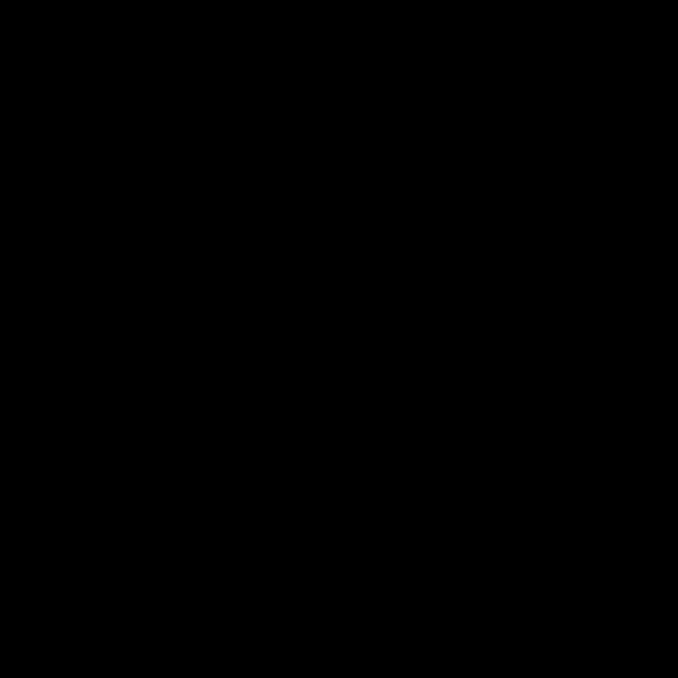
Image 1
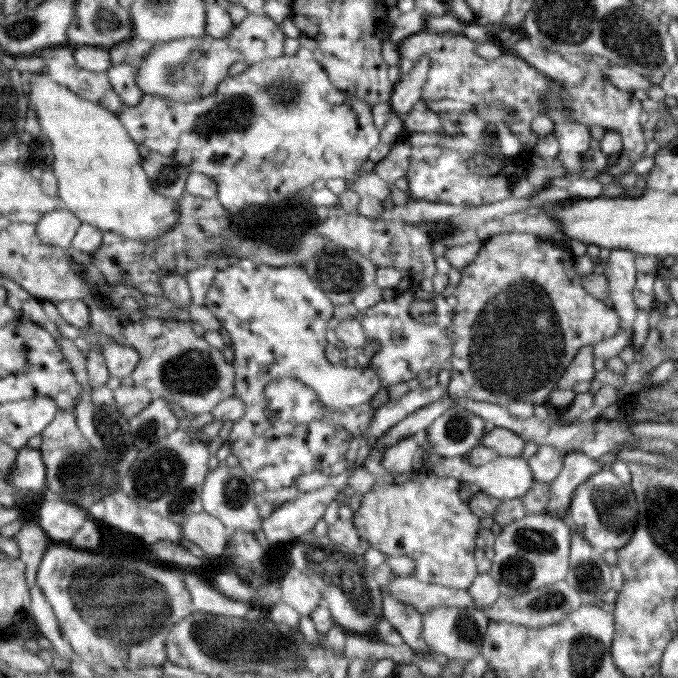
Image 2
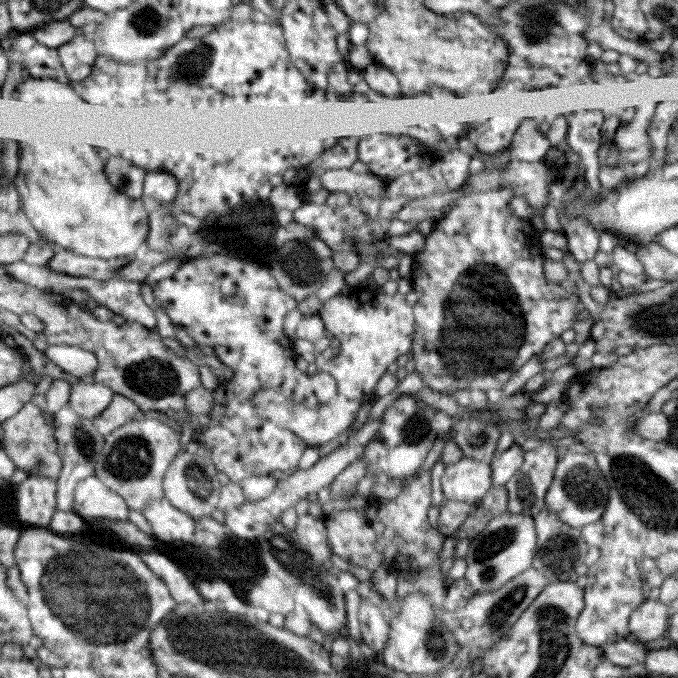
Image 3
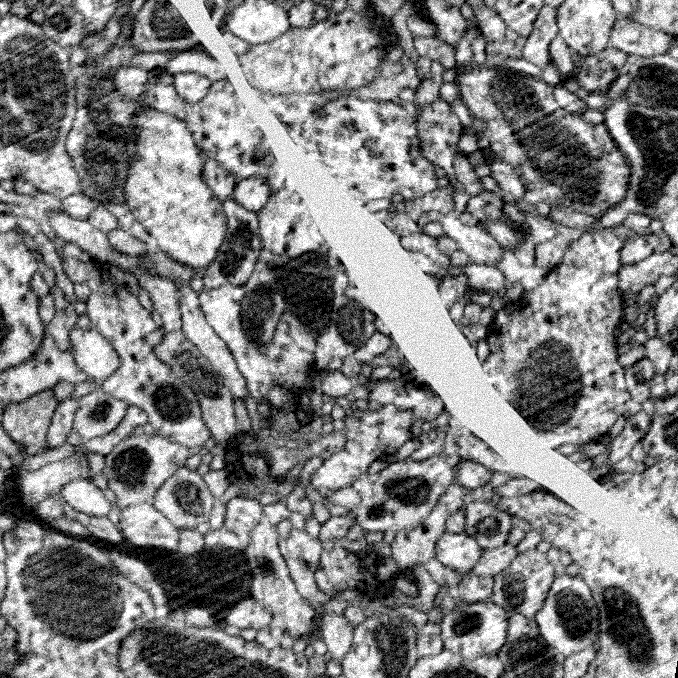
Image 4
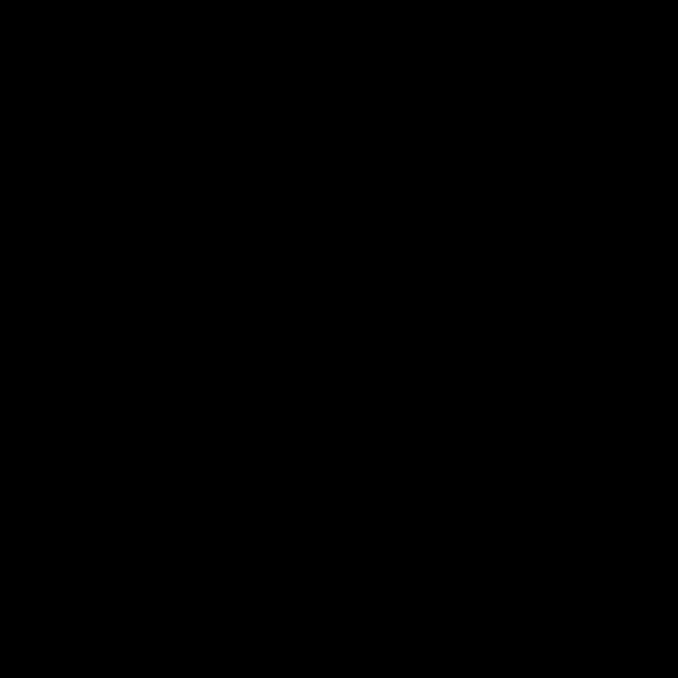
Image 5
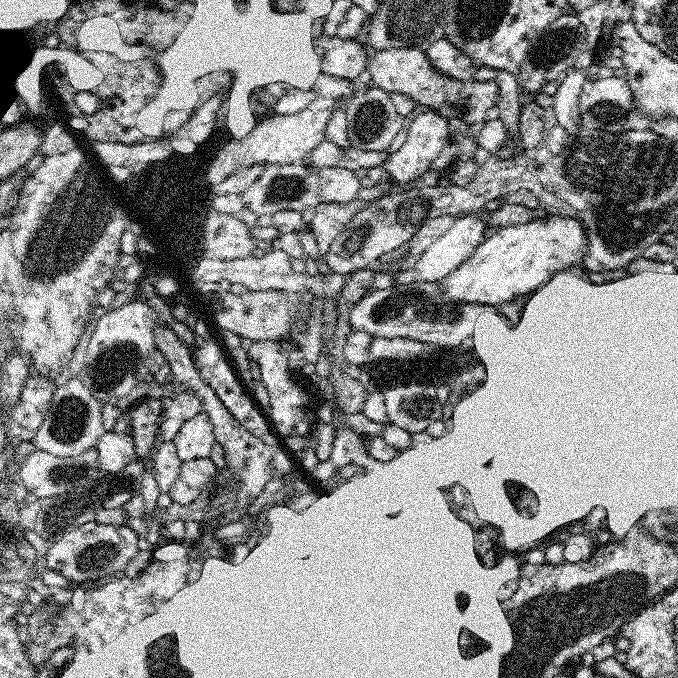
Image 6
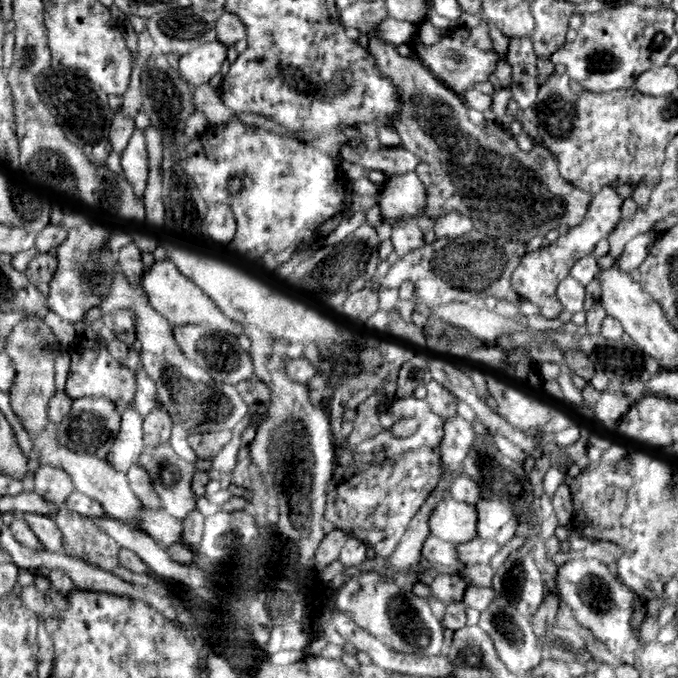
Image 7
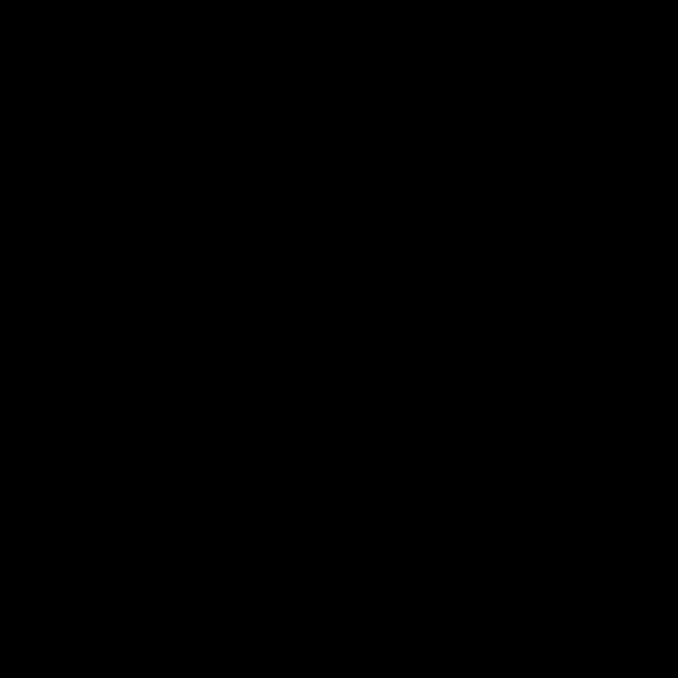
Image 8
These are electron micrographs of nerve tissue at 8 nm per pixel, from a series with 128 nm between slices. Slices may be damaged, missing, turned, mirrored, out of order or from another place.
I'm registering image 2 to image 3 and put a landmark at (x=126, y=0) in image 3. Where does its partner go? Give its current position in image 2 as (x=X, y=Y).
(x=177, y=31)

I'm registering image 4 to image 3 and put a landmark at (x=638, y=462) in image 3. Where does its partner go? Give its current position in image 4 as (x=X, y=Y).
(x=631, y=603)

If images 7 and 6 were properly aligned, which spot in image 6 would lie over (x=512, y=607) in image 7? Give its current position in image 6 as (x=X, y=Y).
(x=110, y=476)

